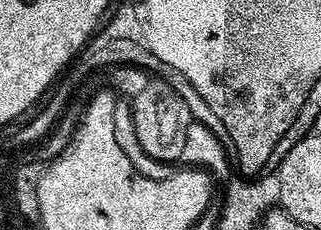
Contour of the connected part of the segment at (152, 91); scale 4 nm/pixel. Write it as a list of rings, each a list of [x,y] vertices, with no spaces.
[[[135,66],[115,67],[111,74],[115,85],[112,86],[123,97],[130,97],[134,128],[144,152],[159,162],[170,164],[179,161],[182,154],[184,126],[182,121],[180,122],[182,110],[176,103],[171,87],[149,71]]]

